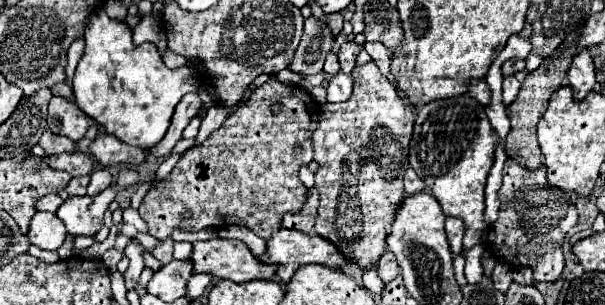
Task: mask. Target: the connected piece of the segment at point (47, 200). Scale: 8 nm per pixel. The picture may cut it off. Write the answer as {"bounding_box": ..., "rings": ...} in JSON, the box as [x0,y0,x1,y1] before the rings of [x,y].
{"bounding_box":[36,194,62,212],"rings":[[[48,194],[48,196],[42,196],[38,202],[36,202],[36,210],[48,210],[48,212],[56,212],[60,206],[62,206],[62,198],[58,194]]]}

